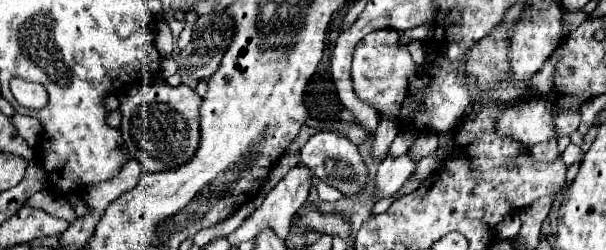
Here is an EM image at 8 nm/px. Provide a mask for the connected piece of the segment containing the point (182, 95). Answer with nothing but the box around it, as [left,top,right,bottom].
[120,82,202,172]

